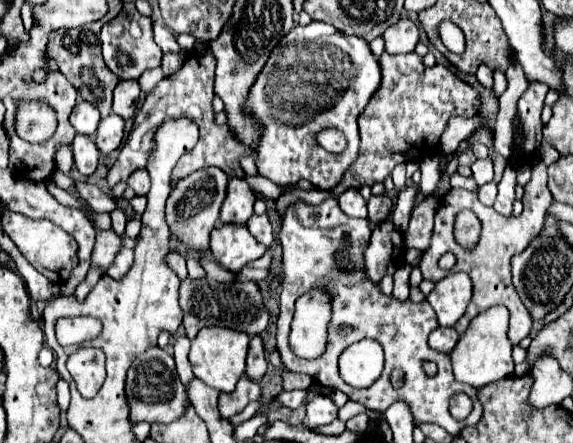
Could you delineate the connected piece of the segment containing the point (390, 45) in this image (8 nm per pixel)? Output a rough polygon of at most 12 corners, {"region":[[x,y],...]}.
{"region":[[403,17],[383,33],[387,53],[411,53],[419,27]]}

